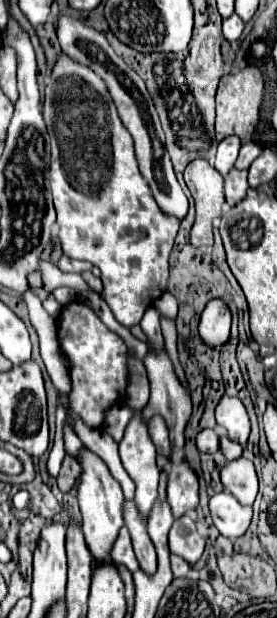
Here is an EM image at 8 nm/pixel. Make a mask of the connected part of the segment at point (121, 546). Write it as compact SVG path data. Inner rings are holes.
M123 526L121 532L119 532L119 538L113 546L113 560L117 564L123 564L129 572L135 572L139 570L139 562L135 558L135 552L133 552L133 546L131 546L131 536L129 536L129 530Z

